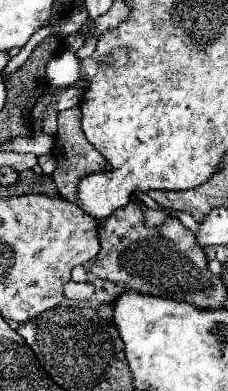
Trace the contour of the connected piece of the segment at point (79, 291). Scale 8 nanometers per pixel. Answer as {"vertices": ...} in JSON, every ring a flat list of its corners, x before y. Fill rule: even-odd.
{"vertices":[[67,282,65,284,65,296,71,300,87,300,93,294,93,286,89,282,77,284,77,282]]}

